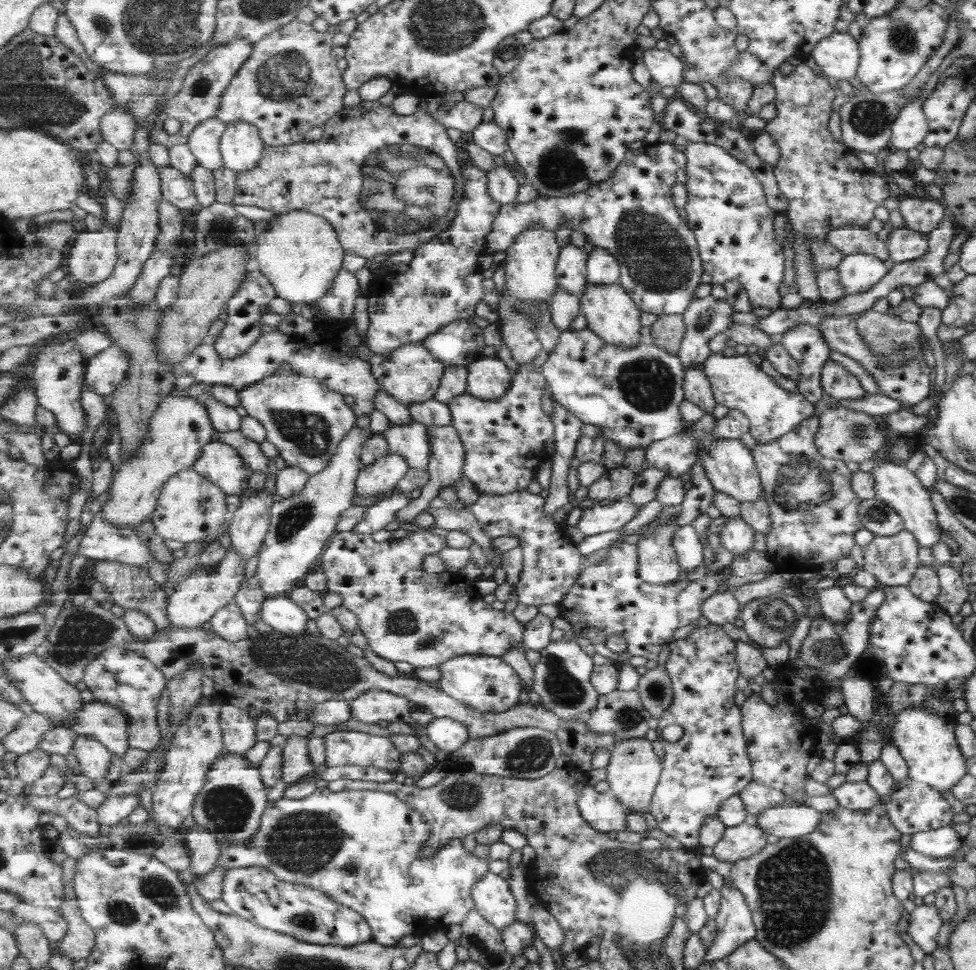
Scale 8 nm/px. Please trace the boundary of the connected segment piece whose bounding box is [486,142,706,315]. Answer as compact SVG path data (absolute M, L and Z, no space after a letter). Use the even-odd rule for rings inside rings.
M646 143L639 149L629 150L626 160L619 164L610 178L589 185L583 192L566 197L538 194L529 203L502 205L494 229L487 236L486 252L505 252L531 225L541 225L555 232L561 222L568 221L572 230L582 232L594 248L608 250L615 256L620 264L619 284L631 295L641 311L657 315L683 315L695 299L693 294L701 286L701 276L706 273L695 231L681 218L674 203L673 189L678 185L677 170L685 170L687 163L684 151L677 150L673 143Z

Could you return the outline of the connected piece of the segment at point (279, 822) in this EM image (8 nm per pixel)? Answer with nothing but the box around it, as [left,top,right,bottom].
[217,786,490,946]

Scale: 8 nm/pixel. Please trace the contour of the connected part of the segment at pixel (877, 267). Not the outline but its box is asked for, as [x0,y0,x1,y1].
[836,254,888,295]

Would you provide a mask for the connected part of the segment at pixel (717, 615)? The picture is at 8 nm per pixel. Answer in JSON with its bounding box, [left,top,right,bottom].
[702,591,741,626]

